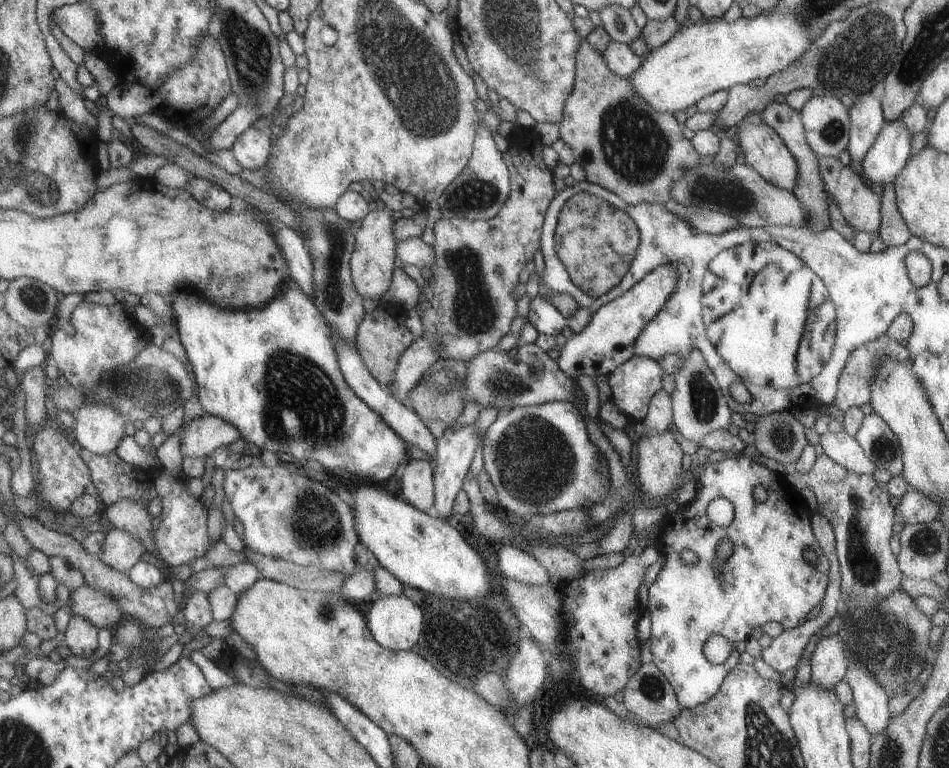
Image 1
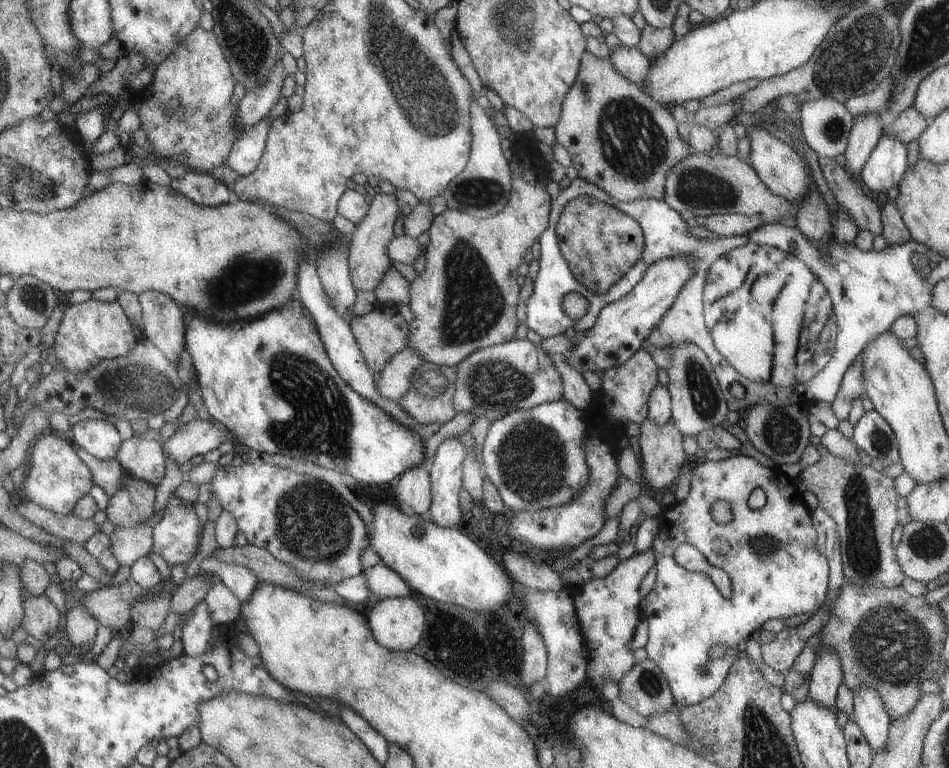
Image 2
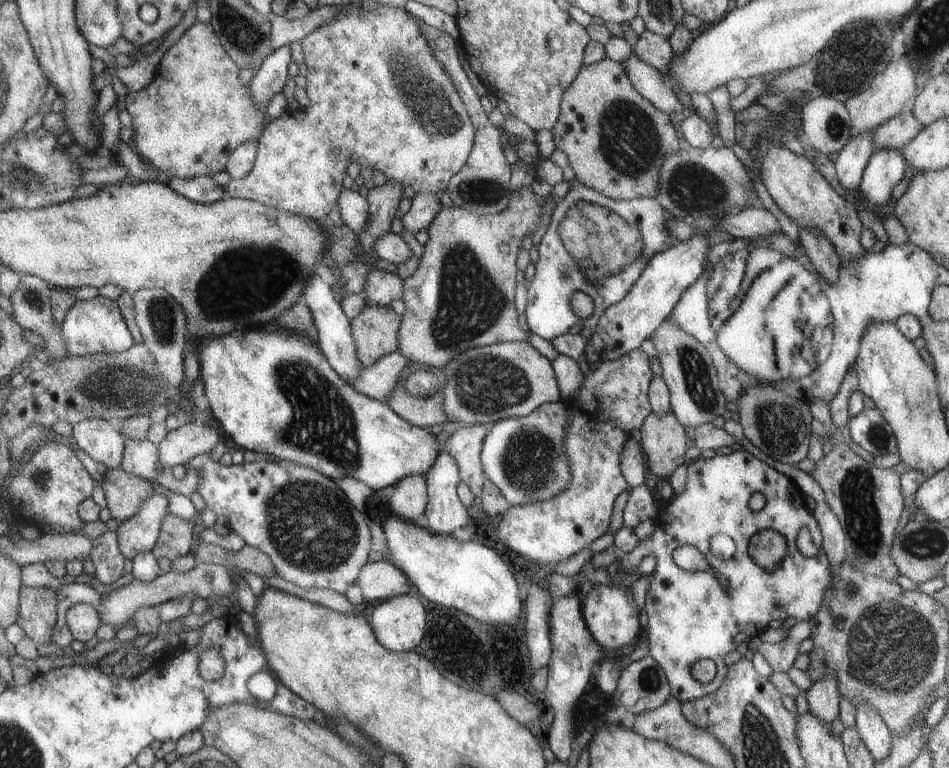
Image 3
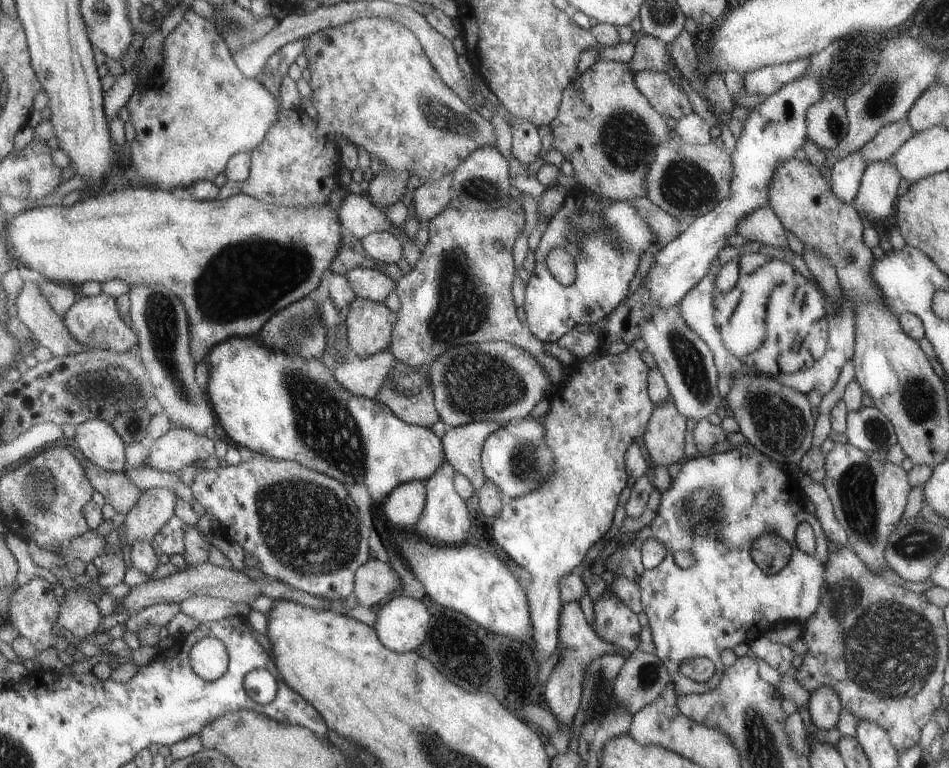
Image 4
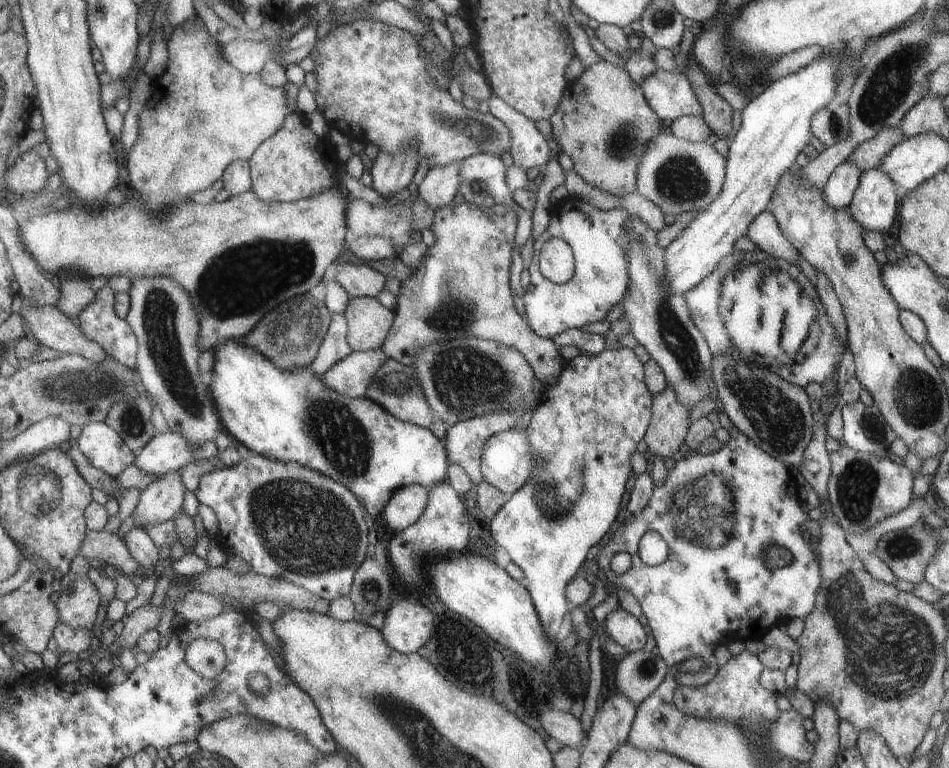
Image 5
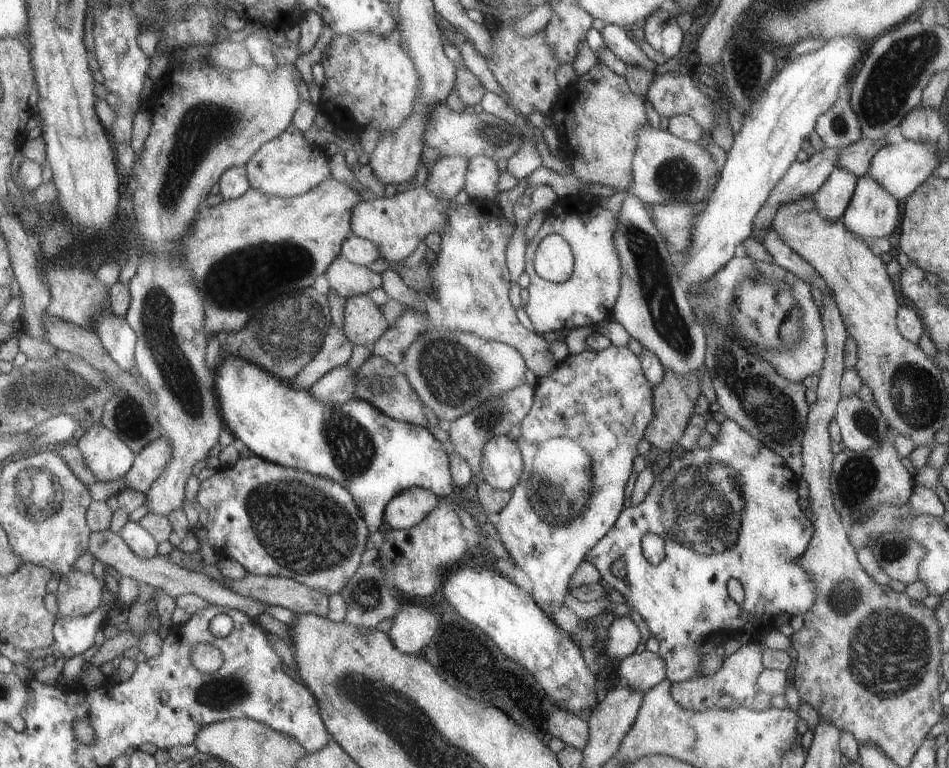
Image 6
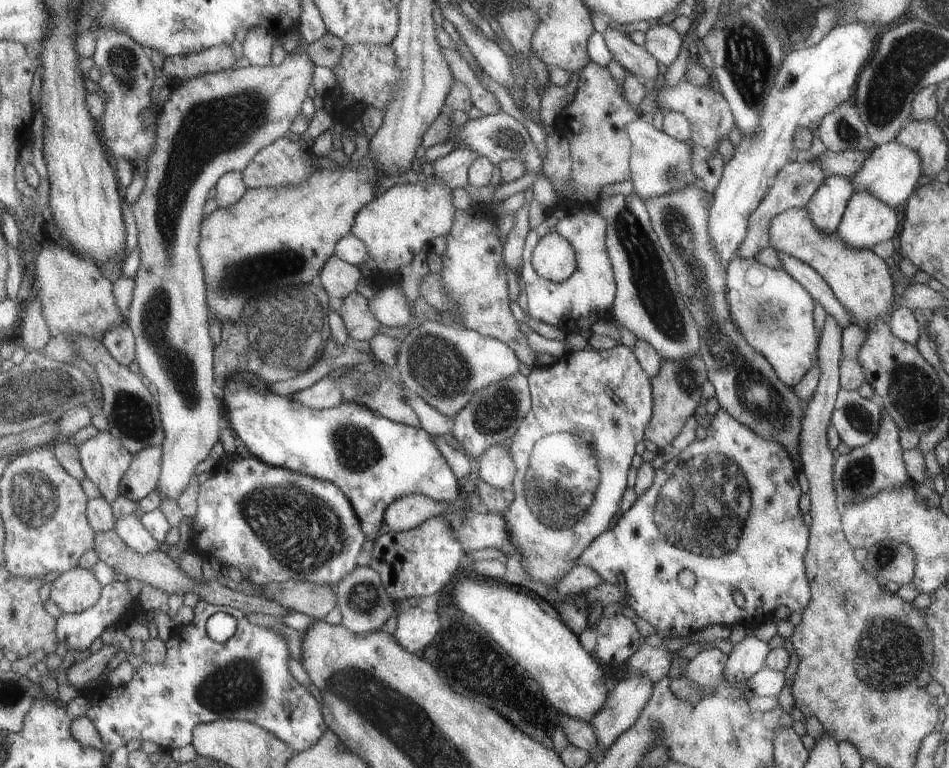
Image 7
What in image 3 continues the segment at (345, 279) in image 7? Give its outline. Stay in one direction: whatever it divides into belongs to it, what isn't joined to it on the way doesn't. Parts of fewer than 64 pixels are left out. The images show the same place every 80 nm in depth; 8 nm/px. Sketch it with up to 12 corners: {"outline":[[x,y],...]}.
{"outline":[[373,269],[362,290],[369,304],[401,299],[396,273]]}

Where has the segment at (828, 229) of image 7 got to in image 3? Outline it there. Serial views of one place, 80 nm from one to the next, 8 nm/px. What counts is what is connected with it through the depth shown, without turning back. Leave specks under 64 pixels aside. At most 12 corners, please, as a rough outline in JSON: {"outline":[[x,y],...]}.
{"outline":[[872,132],[853,136],[838,152],[835,174],[848,193],[858,188],[874,150]]}

